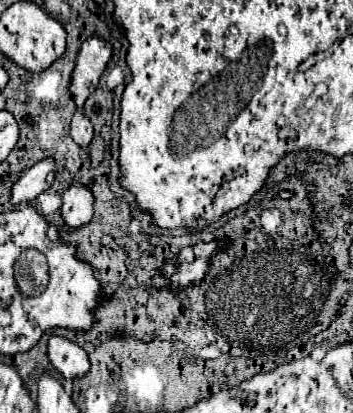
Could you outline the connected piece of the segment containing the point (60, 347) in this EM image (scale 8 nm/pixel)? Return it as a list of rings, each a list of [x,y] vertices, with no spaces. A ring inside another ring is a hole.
[[[53,335],[47,345],[47,355],[53,367],[65,377],[65,379],[77,379],[87,375],[91,363],[87,353],[73,341],[65,337]]]

